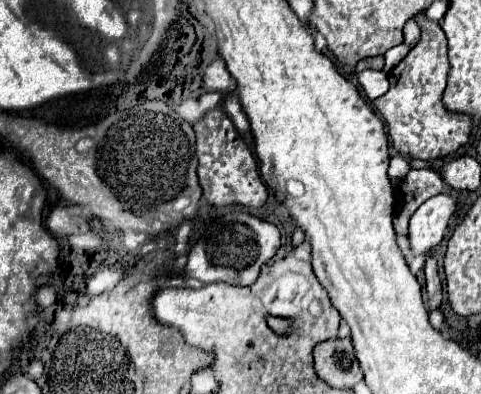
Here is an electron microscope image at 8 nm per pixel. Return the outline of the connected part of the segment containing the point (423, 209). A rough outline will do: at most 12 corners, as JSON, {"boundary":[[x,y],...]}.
{"boundary":[[427,199],[409,221],[415,255],[441,243],[457,201]]}

